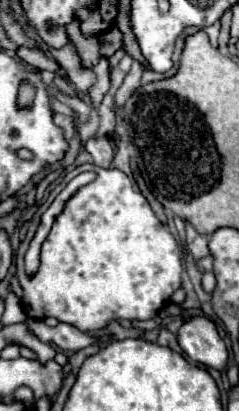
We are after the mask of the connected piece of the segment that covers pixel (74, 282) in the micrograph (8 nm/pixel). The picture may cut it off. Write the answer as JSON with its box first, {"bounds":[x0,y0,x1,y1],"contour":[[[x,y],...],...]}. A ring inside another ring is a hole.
{"bounds":[17,164,183,332],"contour":[[[93,164],[93,170],[97,172],[97,178],[95,178],[91,184],[81,186],[81,188],[67,200],[63,212],[55,218],[53,228],[51,228],[51,232],[49,232],[49,236],[47,236],[47,240],[43,242],[43,248],[41,248],[41,264],[39,264],[37,274],[29,276],[29,274],[25,272],[25,266],[23,266],[23,250],[25,250],[25,246],[21,246],[19,252],[17,252],[17,278],[19,278],[21,288],[23,288],[21,304],[23,304],[25,314],[27,314],[29,318],[33,318],[33,320],[43,320],[43,318],[47,318],[47,316],[53,316],[53,318],[57,318],[59,322],[67,322],[67,324],[77,326],[81,332],[97,332],[97,330],[105,328],[111,320],[121,320],[121,318],[127,318],[127,320],[147,320],[147,318],[153,318],[153,316],[165,306],[165,302],[169,300],[169,296],[181,286],[181,270],[183,270],[183,266],[181,266],[181,254],[179,254],[181,248],[179,248],[177,240],[175,240],[175,238],[171,236],[171,232],[157,220],[157,216],[155,216],[155,212],[151,210],[149,202],[145,200],[145,196],[143,196],[141,192],[137,192],[137,190],[133,188],[133,184],[131,184],[131,180],[127,178],[127,174],[121,172],[121,170],[117,170],[117,168],[99,168],[99,166],[95,166],[95,164]]]}

